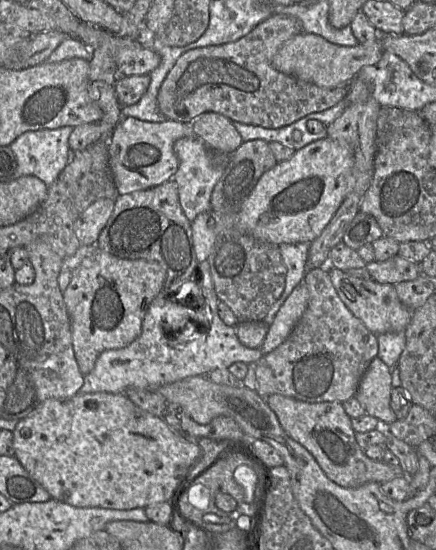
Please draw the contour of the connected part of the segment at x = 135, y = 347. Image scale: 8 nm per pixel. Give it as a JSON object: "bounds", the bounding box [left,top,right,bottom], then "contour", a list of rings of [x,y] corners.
{"bounds":[79,260,263,394],"contour":[[[207,260],[199,263],[198,274],[199,279],[194,279],[193,300],[189,300],[189,313],[185,313],[185,301],[180,300],[176,290],[172,295],[163,290],[149,305],[139,337],[124,348],[102,352],[95,362],[94,369],[84,376],[84,384],[79,393],[118,394],[124,393],[128,388],[156,391],[161,386],[189,377],[207,376],[215,369],[228,369],[235,362],[250,364],[259,361],[263,357],[262,351],[259,348],[244,346],[237,337],[236,326],[228,326],[221,320],[218,313],[219,298],[214,290]]]}

